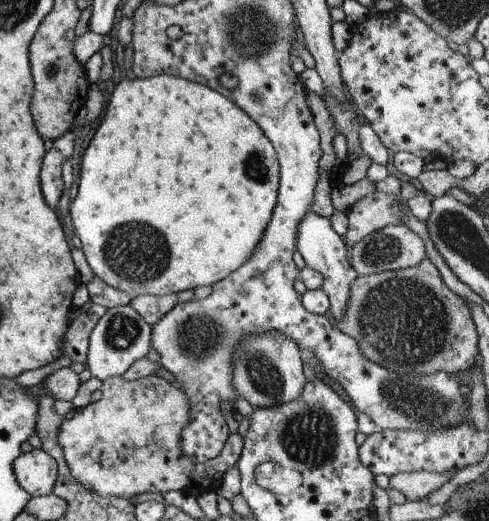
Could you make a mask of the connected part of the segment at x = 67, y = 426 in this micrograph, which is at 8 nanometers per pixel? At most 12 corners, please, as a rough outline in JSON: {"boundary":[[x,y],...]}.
{"boundary":[[106,378],[63,418],[70,475],[103,499],[216,490],[242,438],[182,455],[188,396]]}

